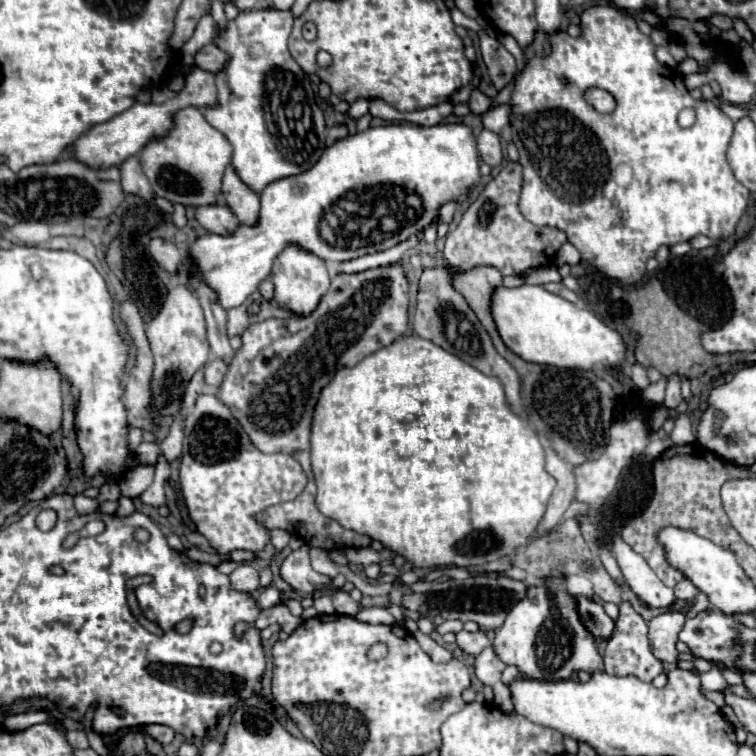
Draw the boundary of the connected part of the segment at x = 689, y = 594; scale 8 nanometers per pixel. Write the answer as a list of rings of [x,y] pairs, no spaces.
[[[682,580],[682,582],[678,582],[676,584],[676,588],[674,588],[674,594],[676,594],[676,598],[678,600],[694,600],[694,596],[698,594],[698,590],[694,588],[694,584],[690,582],[690,580]]]

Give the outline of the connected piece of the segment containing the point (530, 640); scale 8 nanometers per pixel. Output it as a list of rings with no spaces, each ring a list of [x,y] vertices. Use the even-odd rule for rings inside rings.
[[[552,574],[538,584],[528,586],[526,596],[514,604],[504,624],[496,628],[494,650],[502,662],[514,664],[522,674],[534,680],[568,680],[572,672],[604,670],[598,642],[592,632],[582,624],[578,614],[578,600],[568,592],[566,580]]]

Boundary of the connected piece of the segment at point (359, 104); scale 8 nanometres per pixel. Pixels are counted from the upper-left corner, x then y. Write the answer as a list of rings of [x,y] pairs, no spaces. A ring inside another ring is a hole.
[[[358,99],[350,105],[348,114],[355,119],[358,119],[368,113],[369,101],[367,99]]]

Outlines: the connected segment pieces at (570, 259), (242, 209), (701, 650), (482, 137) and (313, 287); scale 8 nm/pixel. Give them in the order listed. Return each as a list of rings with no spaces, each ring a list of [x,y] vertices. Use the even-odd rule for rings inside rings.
[[[566,242],[560,248],[560,252],[556,254],[556,260],[554,262],[556,264],[576,264],[576,262],[580,262],[580,252],[570,242]]]
[[[228,166],[224,172],[222,200],[232,208],[232,212],[236,212],[242,224],[256,224],[260,212],[260,196],[240,180],[232,166]]]
[[[704,610],[696,618],[686,620],[680,640],[690,646],[694,656],[702,656],[710,662],[724,662],[734,668],[734,660],[738,656],[736,628],[738,622],[732,616]]]
[[[482,130],[478,134],[476,142],[478,142],[478,152],[488,166],[498,166],[502,162],[502,146],[500,146],[498,134],[494,134],[490,130]]]
[[[288,244],[276,258],[274,266],[272,266],[272,282],[266,278],[262,284],[260,284],[260,294],[266,298],[266,300],[276,300],[282,308],[288,308],[296,314],[308,314],[312,312],[312,308],[316,308],[316,304],[320,302],[320,298],[328,292],[330,288],[330,274],[328,274],[328,268],[324,264],[322,258],[314,256],[312,252],[300,248],[298,244]]]

